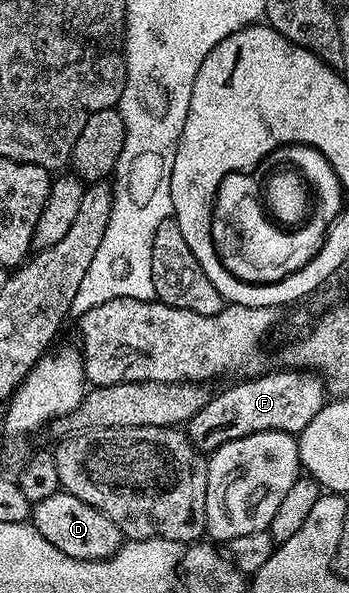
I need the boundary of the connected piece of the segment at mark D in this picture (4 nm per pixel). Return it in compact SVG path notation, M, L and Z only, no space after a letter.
M64 491L52 493L36 502L31 509L31 523L37 528L39 535L43 535L47 543L51 543L51 547L59 547L59 551L63 551L63 555L71 559L106 561L111 555L115 555L123 544L121 528L111 523L111 519L107 519L103 511Z

